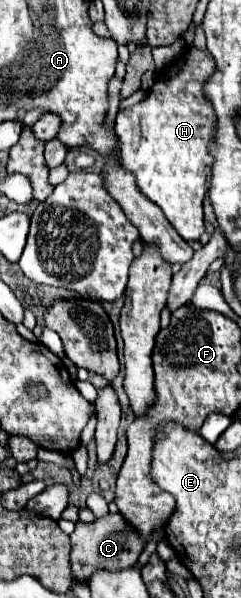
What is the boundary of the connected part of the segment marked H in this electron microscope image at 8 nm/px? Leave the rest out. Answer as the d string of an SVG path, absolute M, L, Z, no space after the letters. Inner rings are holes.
M195 47L187 49L171 69L163 71L161 77L149 89L149 95L131 109L123 109L117 113L115 135L119 139L119 163L123 169L135 175L137 189L161 207L167 221L175 227L175 231L185 241L199 241L205 231L203 225L203 199L211 187L211 165L213 157L209 147L215 137L215 113L213 105L203 95L203 87L207 79L215 73L215 61L207 51L199 51Z

